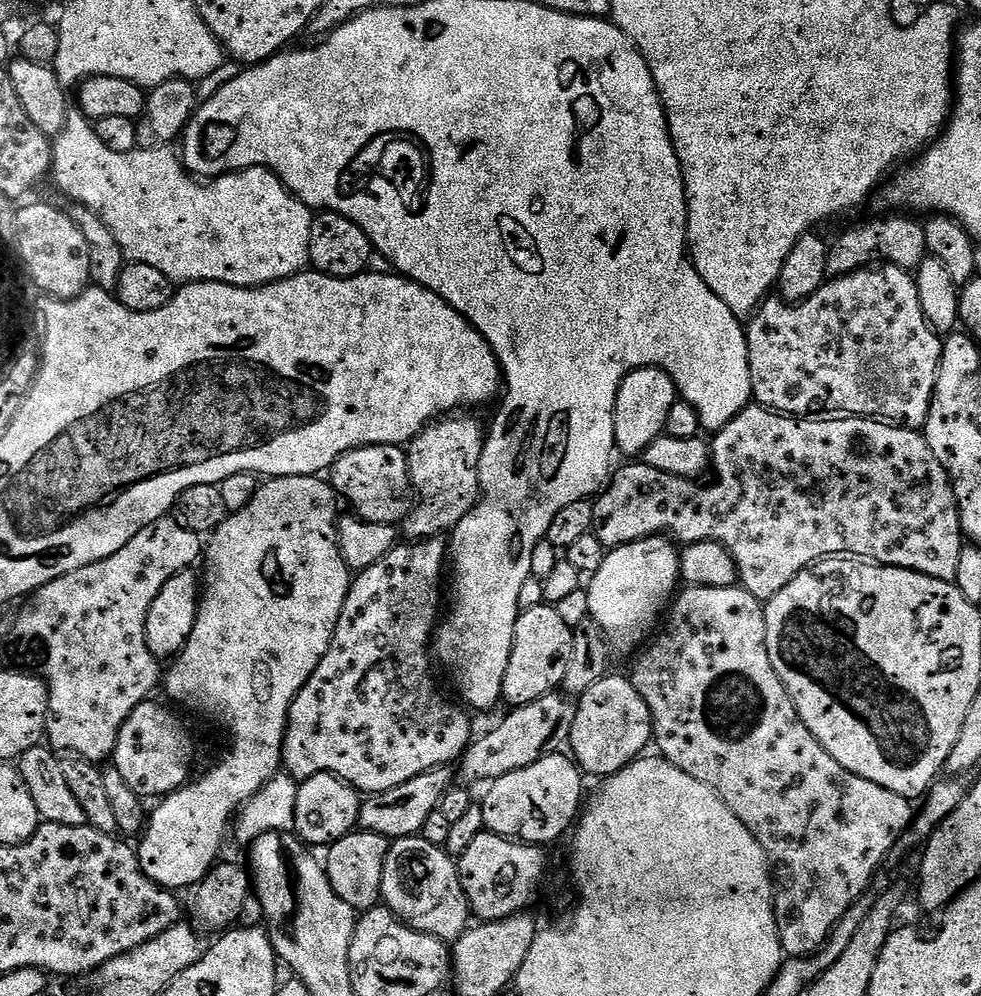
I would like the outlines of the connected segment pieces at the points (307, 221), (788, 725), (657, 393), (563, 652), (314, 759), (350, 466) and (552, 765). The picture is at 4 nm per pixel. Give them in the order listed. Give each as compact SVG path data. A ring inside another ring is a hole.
M78 110L69 111L66 126L55 137L52 145L51 175L56 176L56 184L64 196L69 196L72 204L81 204L83 208L94 210L106 226L110 226L110 234L118 238L118 246L122 246L125 261L133 264L154 266L154 270L162 270L166 278L177 285L197 284L198 282L222 282L239 288L261 288L263 284L273 284L305 271L309 267L310 258L310 226L312 225L313 209L307 208L301 200L297 200L284 184L268 168L244 168L240 172L228 172L225 176L217 176L207 182L201 182L184 167L183 159L178 155L175 147L167 148L135 148L133 152L117 154L110 150L98 139L93 121L88 120Z
M688 586L683 590L684 593L681 591L671 601L670 611L663 621L664 629L662 629L663 624L659 629L660 637L656 641L654 641L655 639L651 641L652 648L645 647L639 653L640 661L633 666L632 672L630 671L631 682L638 690L638 694L642 694L642 698L650 710L652 738L655 747L660 747L659 755L663 759L669 760L674 766L678 766L678 770L690 774L690 778L698 778L698 782L710 786L710 790L714 790L714 794L718 794L718 798L722 798L722 802L726 802L726 806L734 814L734 818L738 818L738 822L742 822L742 826L746 826L746 830L750 830L750 834L754 834L754 838L762 846L772 874L772 887L776 901L776 925L785 957L814 956L827 944L828 935L836 927L837 922L844 917L846 910L850 910L850 906L854 906L854 902L869 891L876 873L881 871L882 865L891 854L892 847L911 824L914 815L913 805L905 796L894 794L894 790L886 790L866 778L858 778L858 774L850 774L850 770L846 770L838 762L834 762L834 758L818 742L818 738L814 738L814 734L810 734L810 730L802 722L786 686L782 686L782 682L774 670L774 662L770 662L770 654L766 650L764 604L758 598L754 598L754 594L750 594L743 586L730 588Z
M639 368L627 373L616 395L614 410L615 451L624 458L643 457L645 450L659 436L665 435L666 417L670 415L670 406L678 399L674 382L661 368Z
M543 603L521 612L516 619L512 653L502 682L503 703L519 706L553 695L566 678L570 654L574 654L574 634L572 628L562 622L555 606Z
M433 538L397 543L396 547L390 550L390 554L386 554L386 558L382 558L382 562L374 562L374 566L355 573L353 582L348 587L342 614L338 618L338 626L334 630L334 638L330 642L330 650L326 650L322 662L318 662L318 670L314 670L314 674L310 674L306 686L302 686L302 690L298 690L288 711L288 725L284 735L284 759L282 761L287 775L294 777L297 782L303 782L314 778L314 774L329 772L330 775L337 776L339 780L345 780L361 794L375 794L394 790L394 786L402 786L402 782L410 782L410 778L418 778L435 768L455 765L463 757L464 751L468 749L468 745L474 739L472 720L467 716L469 713L459 703L456 703L457 705L447 704L436 693L436 680L432 677L432 664L434 665L432 647L434 633L438 627L438 621L441 619L440 575L443 572L445 575L446 544L443 539Z
M375 444L365 448L352 448L346 454L339 456L330 469L332 491L341 501L349 504L351 511L361 520L369 520L375 524L395 524L407 520L414 504L412 479L408 473L408 454L399 444Z
M553 754L491 781L479 805L485 829L495 836L506 836L525 844L549 846L577 823L585 799L583 779L579 764L571 755Z

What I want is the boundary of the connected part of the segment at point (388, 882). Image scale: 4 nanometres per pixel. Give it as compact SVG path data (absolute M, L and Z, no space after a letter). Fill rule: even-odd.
M420 834L391 841L386 854L386 870L382 870L380 899L383 907L391 910L403 924L408 924L414 931L424 932L443 942L455 942L470 927L470 909L466 894L462 890L457 861L449 856L441 845L426 842Z

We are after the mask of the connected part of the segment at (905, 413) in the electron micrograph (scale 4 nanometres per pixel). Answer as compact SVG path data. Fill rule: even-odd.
M881 263L880 268L869 267L867 270L851 272L848 276L829 279L810 298L799 302L789 302L783 298L765 299L764 303L751 313L746 324L748 333L748 361L750 362L750 382L752 383L752 400L761 408L771 408L773 412L783 412L786 416L797 418L824 418L829 414L845 416L867 416L895 424L901 428L923 429L930 414L930 402L936 389L938 366L942 358L944 340L941 333L935 332L922 314L922 302L918 299L916 277L909 269L899 268L893 264Z

